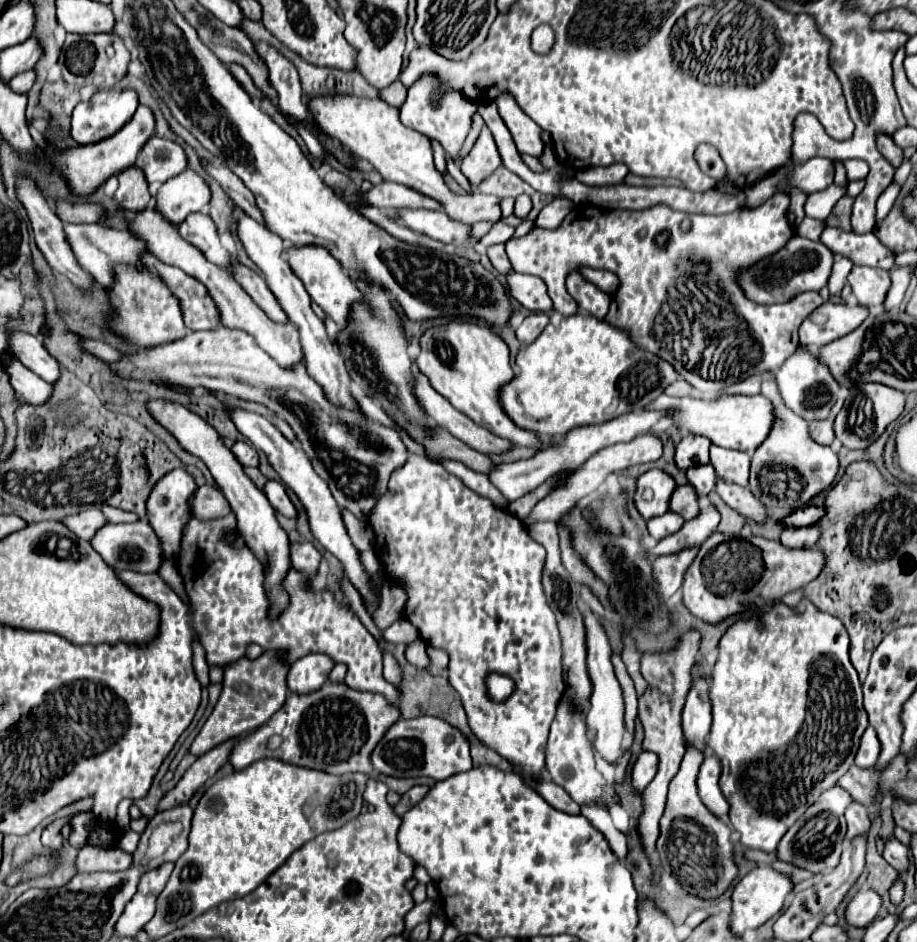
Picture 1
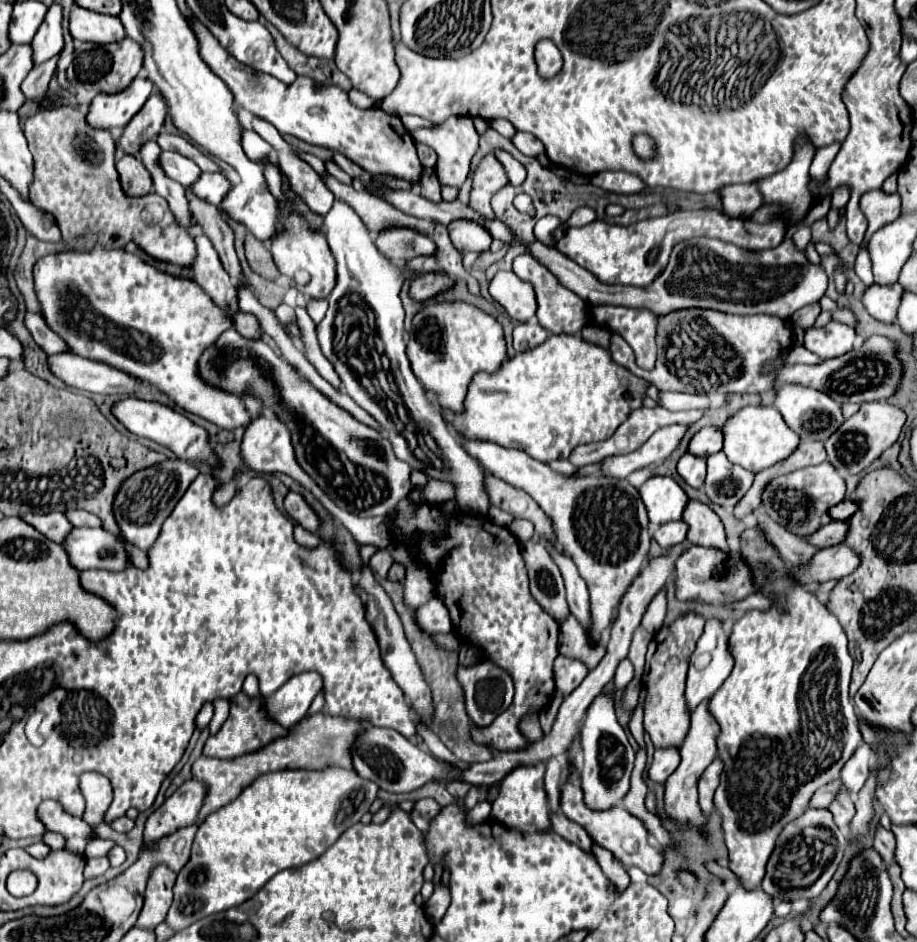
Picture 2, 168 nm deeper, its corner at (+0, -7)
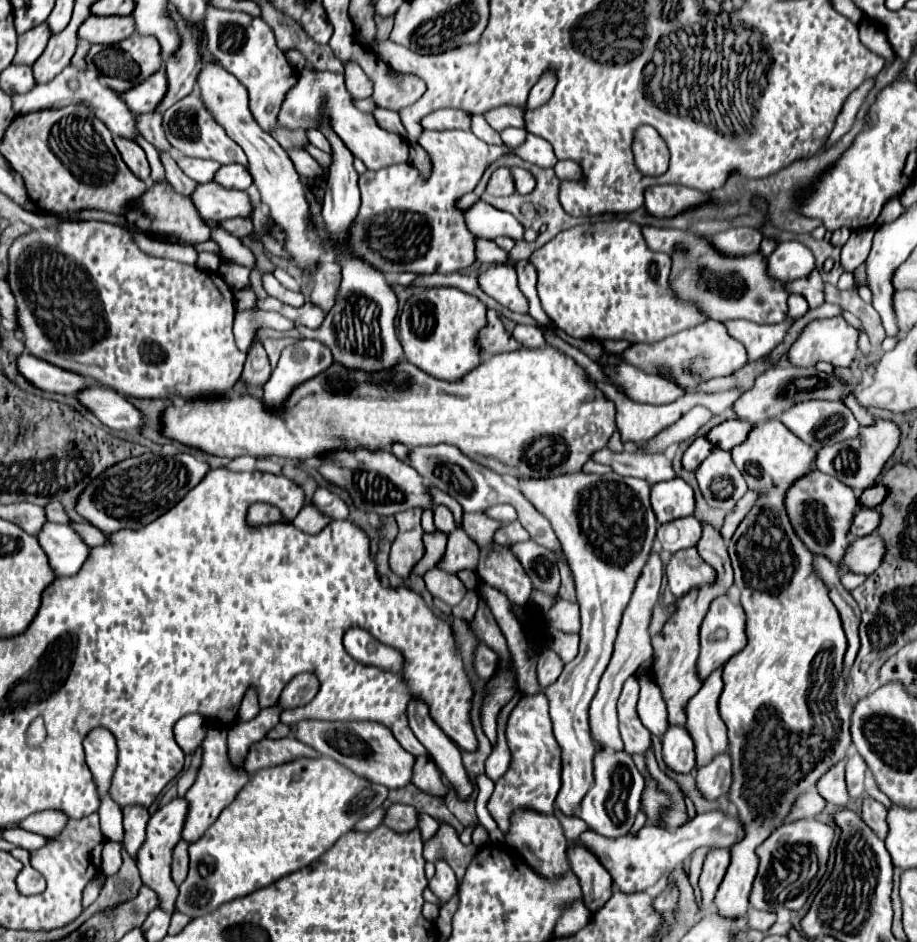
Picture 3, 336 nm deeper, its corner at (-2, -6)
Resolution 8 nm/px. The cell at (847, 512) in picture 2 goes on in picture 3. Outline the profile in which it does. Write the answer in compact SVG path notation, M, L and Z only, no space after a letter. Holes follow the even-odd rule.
M874 485L874 487L868 487L868 489L860 495L858 503L860 503L862 507L874 509L876 505L880 505L880 503L882 503L882 499L884 499L884 497L886 497L886 487L882 487L882 485Z

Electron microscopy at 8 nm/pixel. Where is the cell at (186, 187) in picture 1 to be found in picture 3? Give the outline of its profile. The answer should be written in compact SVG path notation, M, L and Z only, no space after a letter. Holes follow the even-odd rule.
M234 163L234 165L222 165L216 175L214 175L214 181L218 185L222 185L224 189L248 189L252 185L252 177L248 173L246 167Z

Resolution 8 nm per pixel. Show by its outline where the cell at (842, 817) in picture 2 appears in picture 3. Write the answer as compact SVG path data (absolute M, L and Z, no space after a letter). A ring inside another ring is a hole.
M844 761L834 765L822 781L818 781L818 793L824 795L824 799L836 807L846 807L850 803L850 795L846 789L846 777L844 777Z

